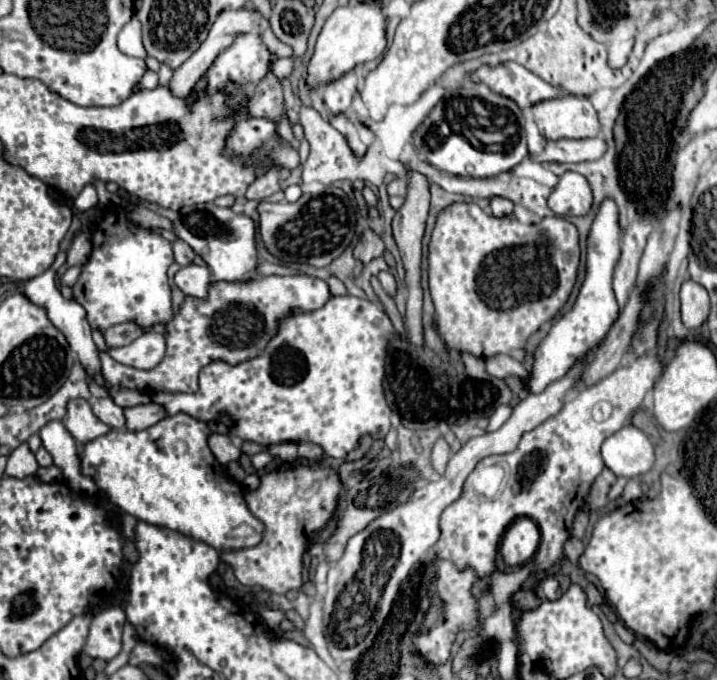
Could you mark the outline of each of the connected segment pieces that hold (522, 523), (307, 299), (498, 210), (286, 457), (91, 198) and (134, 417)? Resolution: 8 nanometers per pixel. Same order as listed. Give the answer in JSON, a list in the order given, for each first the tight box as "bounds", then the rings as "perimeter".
[{"bounds":[499,518,539,568],"perimeter":[[[517,518],[505,530],[499,542],[499,554],[509,568],[521,566],[535,554],[539,546],[539,528],[529,518]]]},{"bounds":[101,276,331,394],"perimeter":[[[265,276],[245,284],[215,282],[209,288],[207,300],[187,296],[179,314],[167,322],[167,352],[163,362],[153,370],[135,370],[115,362],[109,354],[101,352],[103,376],[117,388],[139,388],[147,394],[155,390],[167,392],[195,392],[199,370],[213,360],[229,360],[239,364],[257,356],[265,348],[265,340],[277,332],[277,320],[289,310],[317,310],[331,298],[327,282],[313,276]]]},{"bounds":[491,198,513,218],"perimeter":[[[493,198],[491,200],[491,210],[493,210],[493,216],[497,216],[497,218],[511,216],[513,214],[513,202],[505,200],[505,198]]]},{"bounds":[267,442,297,462],"perimeter":[[[285,442],[267,447],[267,452],[278,457],[284,462],[293,462],[297,458],[297,444],[295,442]]]},{"bounds":[73,184,97,212],"perimeter":[[[87,184],[87,186],[79,192],[79,196],[73,200],[73,206],[75,206],[77,210],[81,210],[81,212],[97,206],[97,190],[95,190],[95,186],[93,186],[93,184]]]},{"bounds":[125,402,167,430],"perimeter":[[[155,402],[125,408],[125,420],[127,420],[125,428],[127,430],[145,430],[145,428],[157,424],[159,420],[163,420],[165,416],[167,416],[165,408],[161,404],[155,404]]]}]

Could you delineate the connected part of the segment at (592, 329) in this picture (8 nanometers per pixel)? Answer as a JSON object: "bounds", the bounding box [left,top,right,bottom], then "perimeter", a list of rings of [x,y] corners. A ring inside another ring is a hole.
{"bounds":[527,200,621,394],"perimeter":[[[605,200],[597,212],[593,226],[591,226],[589,248],[587,248],[587,276],[585,276],[583,286],[579,290],[577,302],[571,312],[561,316],[551,326],[547,338],[535,350],[533,374],[527,380],[527,388],[535,394],[543,392],[547,388],[547,384],[551,384],[553,380],[565,376],[565,372],[573,366],[573,362],[577,358],[581,358],[589,348],[593,348],[595,344],[599,344],[607,336],[609,328],[613,326],[613,322],[619,316],[619,308],[617,308],[613,288],[611,288],[613,268],[615,268],[615,264],[619,260],[619,252],[621,252],[617,218],[619,218],[617,206],[611,200]]]}

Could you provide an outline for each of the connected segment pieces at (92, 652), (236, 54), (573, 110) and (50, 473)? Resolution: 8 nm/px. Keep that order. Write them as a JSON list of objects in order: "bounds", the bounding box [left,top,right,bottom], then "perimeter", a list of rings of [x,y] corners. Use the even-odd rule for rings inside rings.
[{"bounds":[83,608,123,660],"perimeter":[[[107,608],[99,612],[89,628],[89,636],[83,652],[91,658],[113,660],[121,650],[121,632],[123,632],[123,610]]]},{"bounds":[207,34,269,92],"perimeter":[[[241,34],[237,40],[217,56],[213,66],[207,70],[209,92],[221,88],[227,80],[237,84],[261,80],[269,70],[269,52],[261,44],[257,34]]]},{"bounds":[533,96,599,140],"perimeter":[[[563,96],[561,100],[545,100],[533,108],[539,132],[547,140],[561,138],[595,138],[599,134],[597,112],[587,98]]]},{"bounds":[37,466,61,482],"perimeter":[[[47,466],[47,468],[37,470],[37,478],[41,482],[55,482],[59,478],[59,474],[61,474],[61,470],[57,466]]]}]

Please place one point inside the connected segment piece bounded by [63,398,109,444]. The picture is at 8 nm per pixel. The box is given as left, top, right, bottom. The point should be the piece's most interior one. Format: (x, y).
(81, 422)

